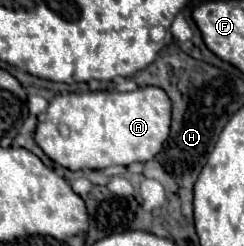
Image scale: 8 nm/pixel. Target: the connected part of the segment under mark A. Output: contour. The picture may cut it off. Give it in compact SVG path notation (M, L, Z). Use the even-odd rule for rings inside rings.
M83 83L64 85L66 89L56 94L48 104L46 114L42 114L38 120L34 140L52 162L68 170L84 170L84 168L104 170L108 166L128 166L132 162L148 162L160 152L162 142L168 138L170 132L170 98L162 88L138 87L134 92L91 91L88 88L86 91L81 91L81 84ZM58 122L70 126L70 138L62 138L56 132Z

